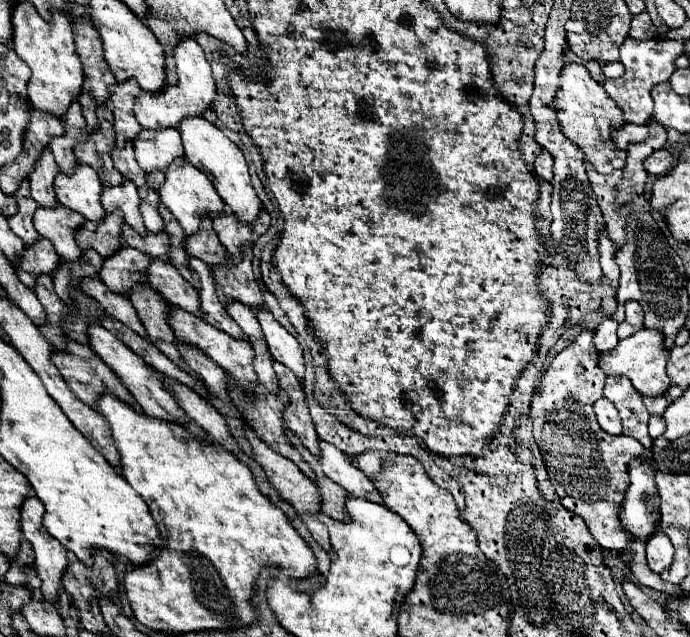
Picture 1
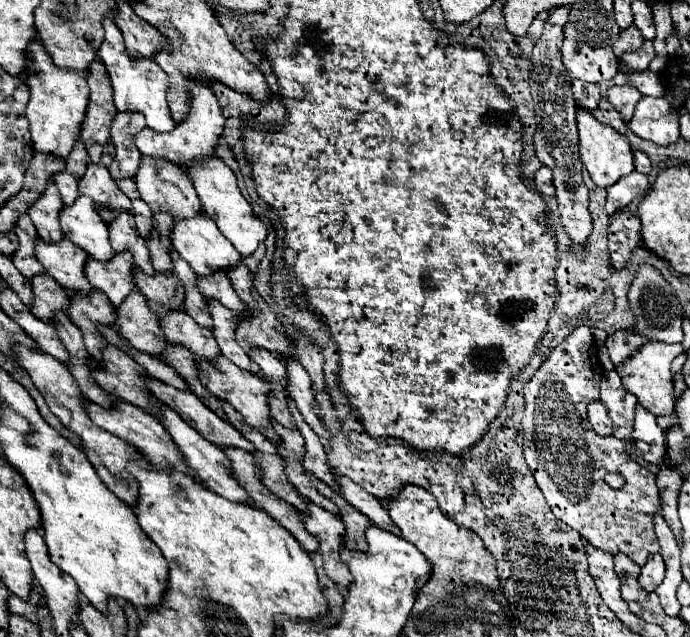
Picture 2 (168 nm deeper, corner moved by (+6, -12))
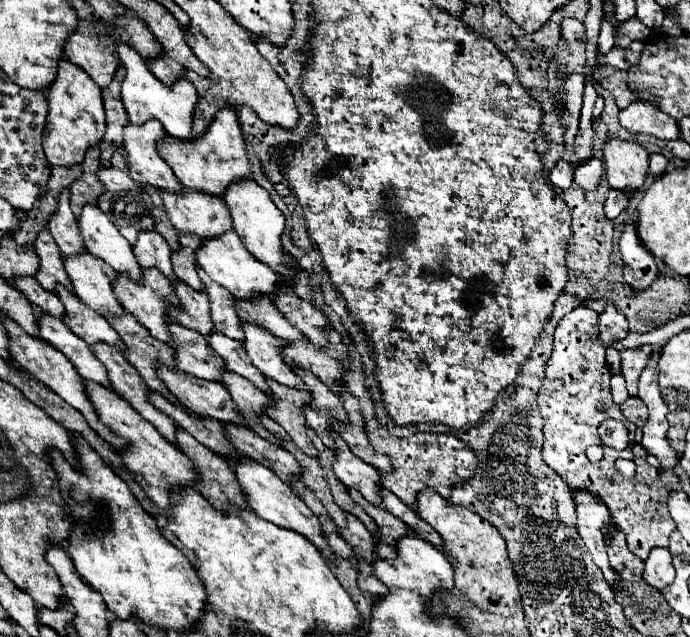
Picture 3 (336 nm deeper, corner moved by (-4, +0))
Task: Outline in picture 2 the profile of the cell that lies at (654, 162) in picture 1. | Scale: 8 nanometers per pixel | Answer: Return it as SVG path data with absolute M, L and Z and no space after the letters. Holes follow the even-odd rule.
M630 172L628 176L620 178L616 184L612 184L608 188L608 200L606 200L606 212L612 214L614 210L628 206L634 198L648 194L650 190L650 182L648 176L640 174L640 172Z

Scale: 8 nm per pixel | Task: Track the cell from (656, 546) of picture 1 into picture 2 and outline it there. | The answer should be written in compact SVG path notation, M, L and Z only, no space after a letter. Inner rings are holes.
M652 554L648 556L648 562L644 564L642 572L640 572L640 586L648 592L654 592L656 586L664 580L664 560L660 554Z

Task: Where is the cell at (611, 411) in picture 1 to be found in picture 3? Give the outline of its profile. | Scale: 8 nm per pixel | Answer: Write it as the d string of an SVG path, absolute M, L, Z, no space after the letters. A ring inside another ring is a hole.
M614 374L614 376L612 376L610 392L612 392L612 396L614 396L614 402L616 402L616 404L622 404L622 402L628 398L628 390L626 390L624 376L622 376L622 374Z

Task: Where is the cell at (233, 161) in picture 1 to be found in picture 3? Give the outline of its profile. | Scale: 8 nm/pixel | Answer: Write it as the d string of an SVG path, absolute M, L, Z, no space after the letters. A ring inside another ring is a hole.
M242 180L236 184L230 184L230 188L224 192L224 202L232 214L234 230L238 232L240 240L248 248L248 252L260 260L262 264L270 266L276 274L284 276L286 280L294 280L298 274L298 268L294 260L282 260L284 248L282 248L282 232L284 232L284 214L276 208L276 204L270 200L270 194L258 186L256 182Z

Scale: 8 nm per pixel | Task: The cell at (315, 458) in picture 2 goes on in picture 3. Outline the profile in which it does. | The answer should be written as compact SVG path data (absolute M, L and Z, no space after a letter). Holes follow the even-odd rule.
M330 432L330 436L336 442L336 462L334 462L334 474L346 488L358 490L370 504L382 506L382 496L378 492L382 490L380 484L380 472L354 456L348 448L348 444L342 440L338 432Z

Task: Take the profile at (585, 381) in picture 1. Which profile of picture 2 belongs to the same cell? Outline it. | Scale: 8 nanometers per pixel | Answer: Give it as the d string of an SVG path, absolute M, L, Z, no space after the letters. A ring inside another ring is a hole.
M578 326L562 344L558 344L548 360L538 368L532 380L524 386L526 412L522 418L524 436L524 458L532 470L538 488L542 490L554 516L566 526L576 530L594 548L610 554L626 554L636 564L644 564L650 554L658 552L658 540L654 534L654 514L658 510L658 488L656 476L640 466L632 456L626 454L626 444L616 438L600 438L592 432L586 418L586 406L600 398L600 364L596 358L596 344L588 326ZM618 472L624 478L622 488L610 488L606 484L606 474Z

